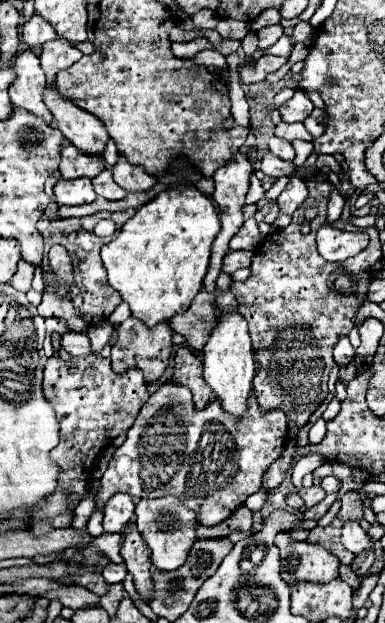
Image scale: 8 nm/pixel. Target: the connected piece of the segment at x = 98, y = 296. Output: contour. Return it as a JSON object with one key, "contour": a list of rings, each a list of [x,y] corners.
{"contour":[[[127,209],[127,211],[121,211],[121,213],[103,211],[103,213],[87,215],[87,217],[69,217],[69,219],[51,221],[47,229],[43,229],[41,223],[39,223],[39,233],[45,237],[45,249],[49,251],[51,245],[59,243],[59,245],[63,245],[63,247],[69,251],[69,255],[71,255],[71,259],[73,259],[73,263],[75,263],[77,283],[79,283],[79,287],[81,287],[83,293],[79,293],[79,295],[73,297],[71,301],[73,301],[75,309],[79,309],[79,315],[83,317],[83,321],[87,321],[89,325],[99,323],[99,321],[105,321],[105,319],[113,313],[113,309],[121,303],[119,293],[115,293],[115,291],[111,289],[111,285],[107,285],[107,275],[105,275],[105,269],[103,269],[103,261],[101,261],[101,257],[99,257],[99,249],[101,249],[101,245],[103,245],[105,241],[103,241],[103,237],[97,237],[97,235],[91,231],[91,227],[95,227],[95,223],[97,223],[99,219],[103,219],[103,217],[111,217],[111,219],[117,223],[117,227],[121,227],[133,213],[135,213],[135,209]]]}

